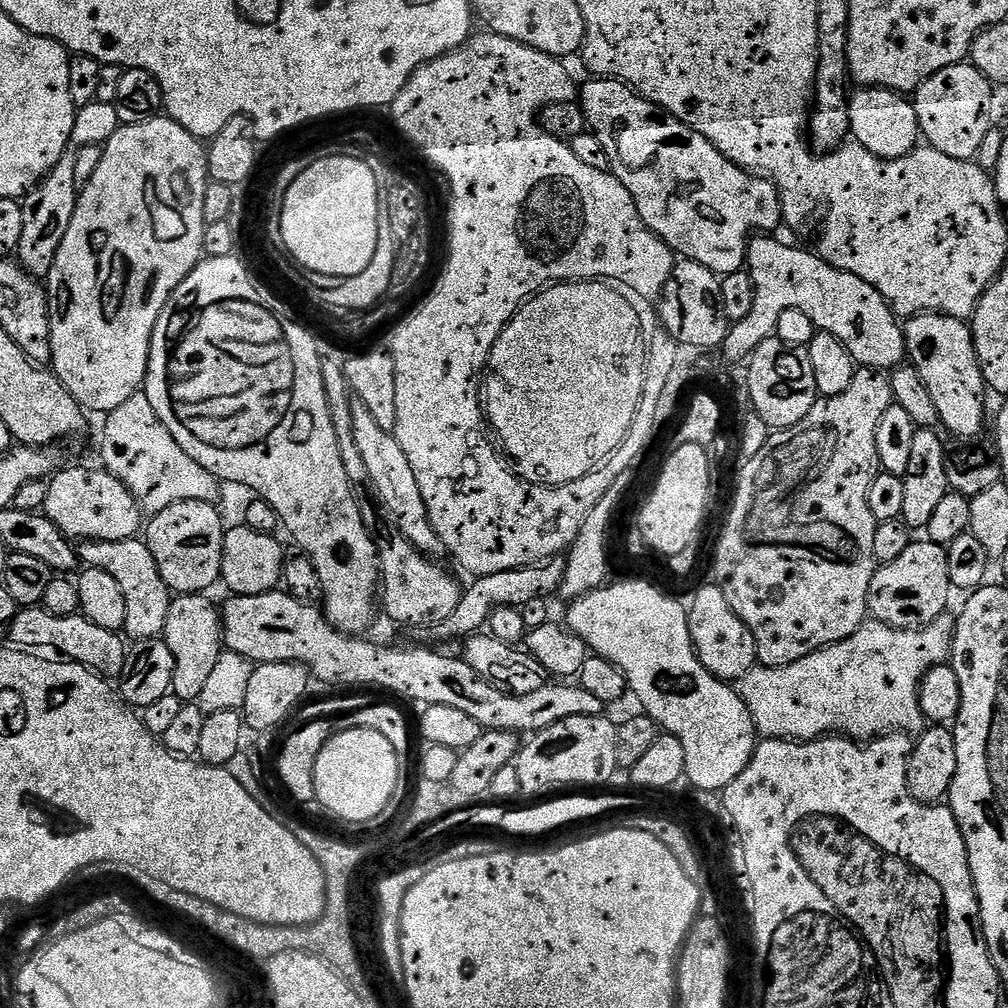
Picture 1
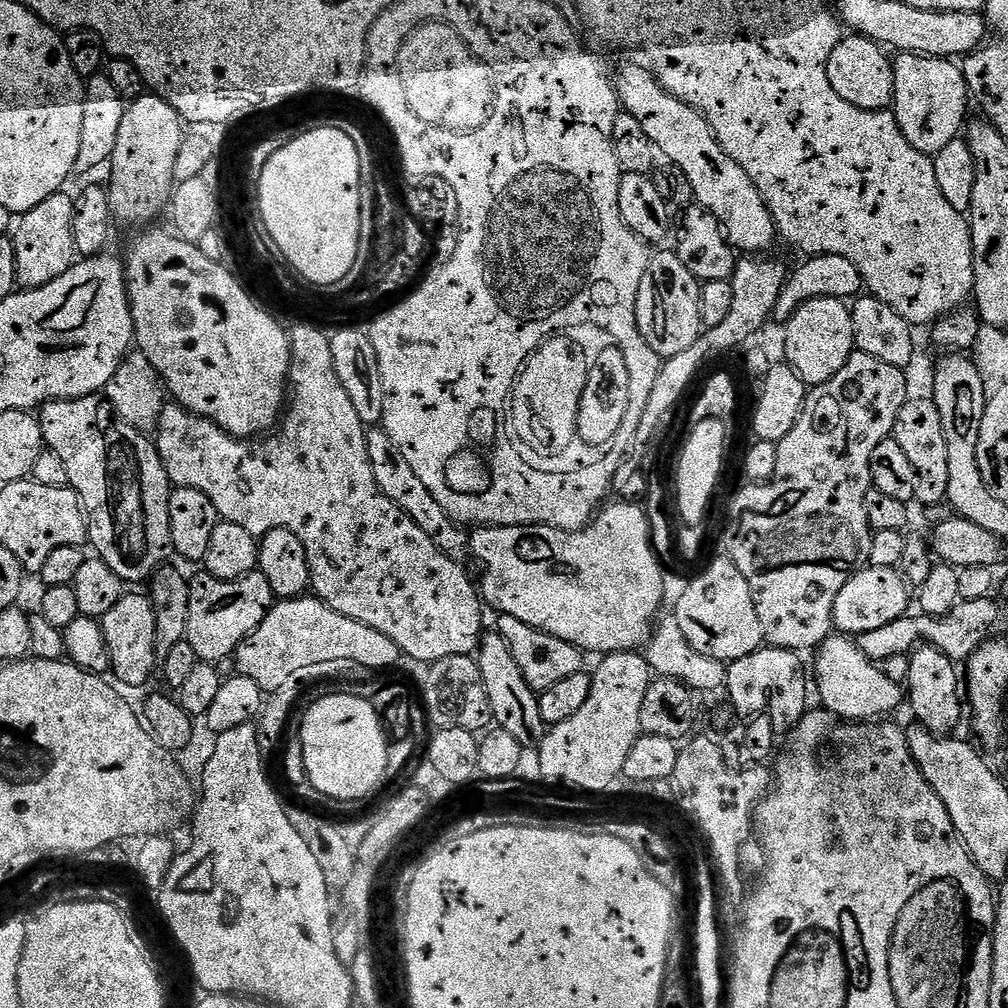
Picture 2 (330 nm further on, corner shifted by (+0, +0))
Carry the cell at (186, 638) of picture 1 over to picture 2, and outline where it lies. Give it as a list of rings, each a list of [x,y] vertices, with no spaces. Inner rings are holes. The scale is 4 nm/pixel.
[[[260,571],[251,572],[248,576],[233,580],[219,580],[207,574],[191,577],[190,614],[186,622],[187,639],[194,646],[197,660],[217,662],[232,656],[240,643],[266,618],[272,609],[274,597],[270,582]]]

